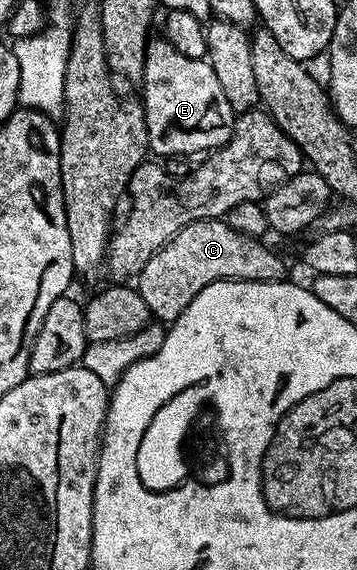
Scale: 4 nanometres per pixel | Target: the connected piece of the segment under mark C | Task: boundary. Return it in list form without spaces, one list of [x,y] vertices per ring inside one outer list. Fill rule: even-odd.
[[[223,218],[219,219],[199,219],[190,225],[186,225],[150,261],[146,261],[146,269],[138,277],[138,290],[142,301],[146,301],[148,308],[152,310],[152,319],[165,325],[175,324],[176,318],[214,281],[223,279],[245,279],[255,283],[279,283],[285,278],[284,259],[272,247],[264,244],[263,238],[238,233],[238,229],[230,229],[230,225]]]

